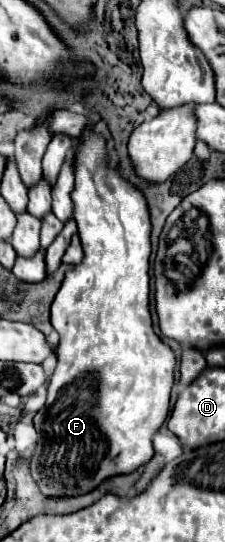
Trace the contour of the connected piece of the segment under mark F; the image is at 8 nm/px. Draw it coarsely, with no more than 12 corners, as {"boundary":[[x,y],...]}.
{"boundary":[[80,141],[84,257],[30,471],[78,497],[154,457],[176,367],[146,199]]}

